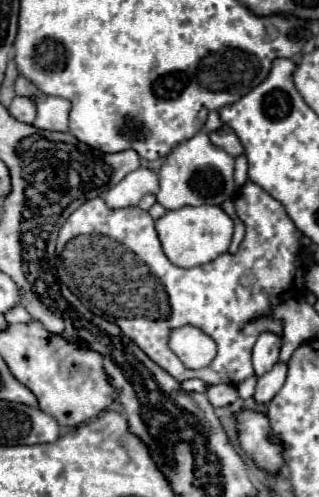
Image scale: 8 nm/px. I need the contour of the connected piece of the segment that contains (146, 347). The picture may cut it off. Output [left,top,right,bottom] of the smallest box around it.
[57,182,303,386]

